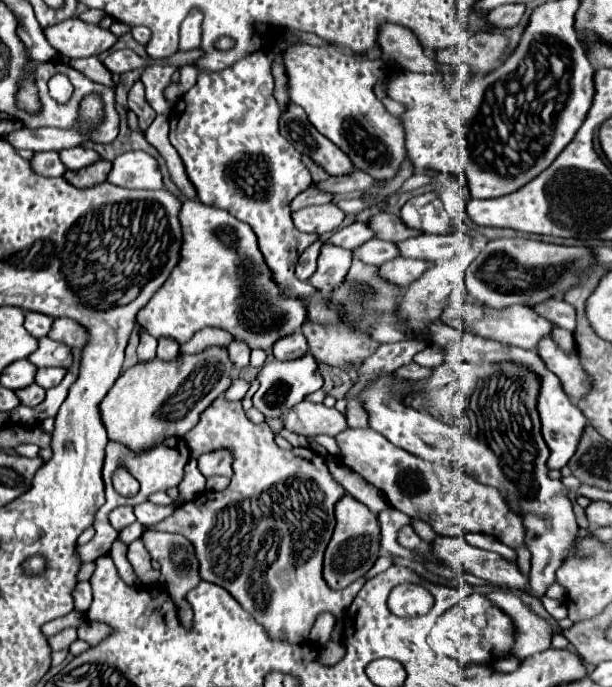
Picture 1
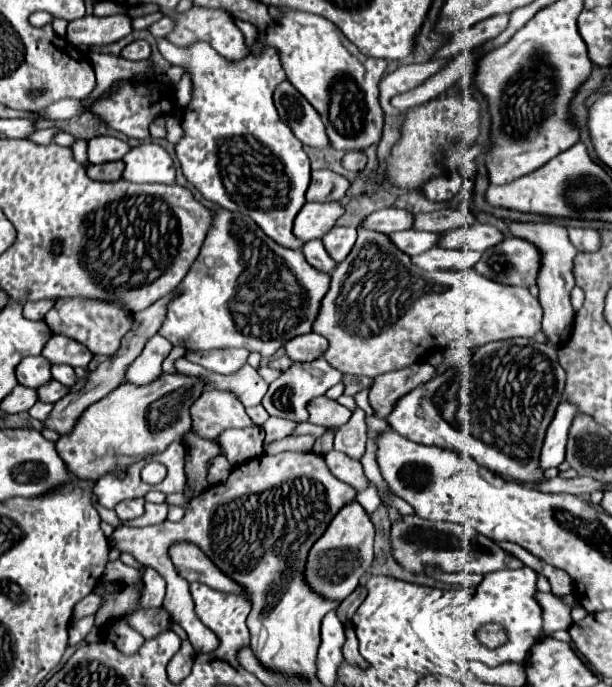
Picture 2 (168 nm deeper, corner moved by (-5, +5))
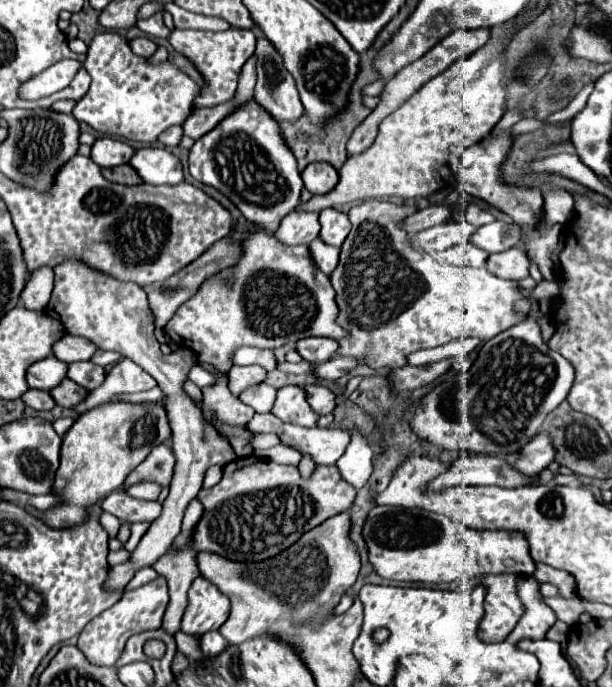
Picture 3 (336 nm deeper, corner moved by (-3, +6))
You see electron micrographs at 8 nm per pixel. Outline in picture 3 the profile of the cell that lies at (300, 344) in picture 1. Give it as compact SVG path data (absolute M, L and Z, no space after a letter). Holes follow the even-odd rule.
M308 337L296 343L296 351L312 363L322 363L328 361L330 357L336 355L338 351L338 341L326 339L326 337Z

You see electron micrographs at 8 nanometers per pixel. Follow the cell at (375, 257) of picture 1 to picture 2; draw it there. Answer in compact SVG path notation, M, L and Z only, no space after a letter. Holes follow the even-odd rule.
M402 230L402 232L390 234L388 238L392 240L392 244L394 244L398 250L402 250L402 252L408 254L408 256L414 256L414 254L420 254L420 252L430 250L430 248L436 244L438 234L418 232L418 230Z

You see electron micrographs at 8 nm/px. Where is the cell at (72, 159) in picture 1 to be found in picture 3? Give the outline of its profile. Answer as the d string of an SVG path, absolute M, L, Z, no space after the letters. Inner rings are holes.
M102 137L102 139L96 139L96 143L92 145L92 159L100 167L124 165L130 161L132 155L134 155L134 147L120 139Z

